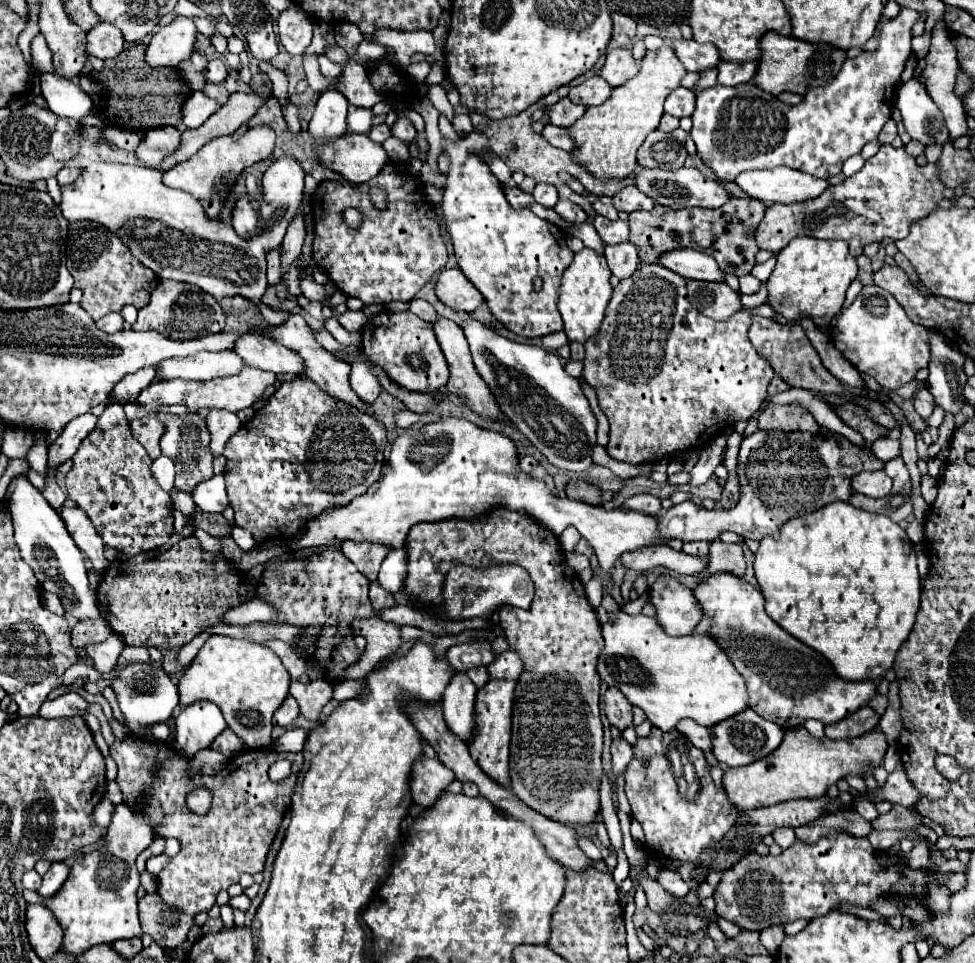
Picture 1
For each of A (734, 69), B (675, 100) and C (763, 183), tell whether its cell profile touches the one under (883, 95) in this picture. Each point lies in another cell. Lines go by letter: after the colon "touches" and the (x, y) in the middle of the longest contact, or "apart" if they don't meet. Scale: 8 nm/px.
A: touches (734, 85)
B: touches (694, 104)
C: touches (782, 165)

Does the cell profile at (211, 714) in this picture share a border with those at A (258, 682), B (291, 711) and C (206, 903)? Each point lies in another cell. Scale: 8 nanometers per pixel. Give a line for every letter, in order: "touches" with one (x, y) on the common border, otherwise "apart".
A: touches (213, 703)
B: apart
C: touches (181, 754)

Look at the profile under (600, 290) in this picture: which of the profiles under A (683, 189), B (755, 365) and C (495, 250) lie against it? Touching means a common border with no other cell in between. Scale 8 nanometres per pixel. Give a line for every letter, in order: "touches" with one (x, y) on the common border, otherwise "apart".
A: apart
B: touches (603, 317)
C: touches (558, 291)

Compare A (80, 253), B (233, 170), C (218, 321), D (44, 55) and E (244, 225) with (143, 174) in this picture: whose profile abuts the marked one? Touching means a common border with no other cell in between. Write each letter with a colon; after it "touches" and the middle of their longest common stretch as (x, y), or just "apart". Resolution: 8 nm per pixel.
A: touches (121, 241)
B: touches (188, 194)
C: touches (193, 285)
D: apart
E: touches (250, 235)

